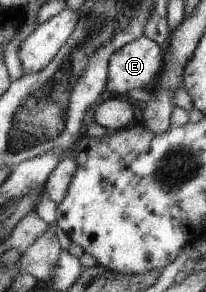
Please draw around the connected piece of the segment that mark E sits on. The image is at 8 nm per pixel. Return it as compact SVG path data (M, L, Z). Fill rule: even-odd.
M146 35L123 45L110 56L107 69L107 89L122 95L122 93L125 94L138 88L150 88L163 68L163 55L163 49Z

